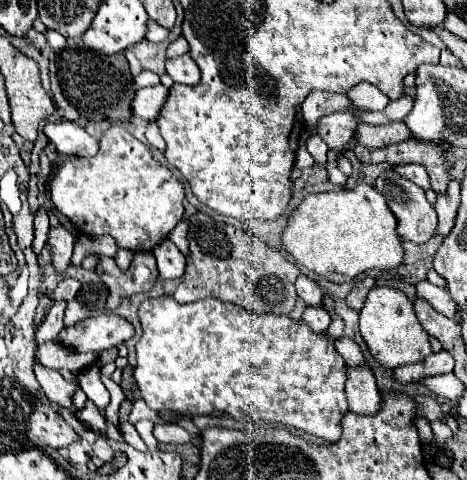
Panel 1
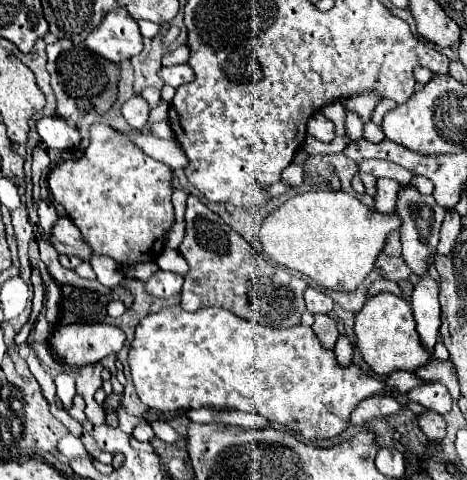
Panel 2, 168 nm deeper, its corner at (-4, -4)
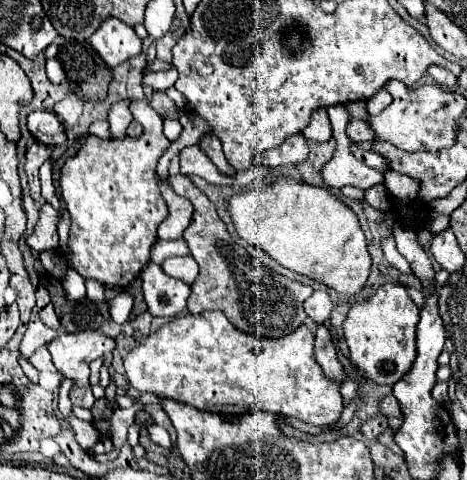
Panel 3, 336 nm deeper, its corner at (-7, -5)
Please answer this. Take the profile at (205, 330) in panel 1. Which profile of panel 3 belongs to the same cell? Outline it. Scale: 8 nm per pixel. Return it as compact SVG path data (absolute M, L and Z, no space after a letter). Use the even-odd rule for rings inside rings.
M203 312L199 316L187 314L161 326L155 334L133 348L125 358L125 374L131 386L139 392L175 398L205 412L245 414L253 410L265 410L291 416L313 426L327 426L339 420L343 412L343 398L339 394L339 384L325 378L323 370L315 362L313 340L315 338L305 324L283 338L259 340L235 330L223 312Z

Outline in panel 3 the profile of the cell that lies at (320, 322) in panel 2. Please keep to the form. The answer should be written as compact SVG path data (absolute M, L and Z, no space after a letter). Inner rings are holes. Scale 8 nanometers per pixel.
M323 324L317 326L317 334L315 334L315 360L327 378L335 380L337 384L345 382L345 372L337 360L337 352L335 352L331 334Z

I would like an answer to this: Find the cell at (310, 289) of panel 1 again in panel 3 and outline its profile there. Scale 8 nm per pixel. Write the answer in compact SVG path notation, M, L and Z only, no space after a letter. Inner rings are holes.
M313 292L307 300L305 300L305 312L307 316L315 322L315 324L325 324L331 316L331 310L333 310L333 304L329 300L329 294L327 292Z

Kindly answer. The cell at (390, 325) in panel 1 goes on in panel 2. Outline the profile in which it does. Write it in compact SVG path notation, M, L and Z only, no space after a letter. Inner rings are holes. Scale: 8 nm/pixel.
M376 293L366 301L362 311L356 315L354 331L358 337L358 349L366 363L378 375L390 375L394 371L416 371L424 367L432 353L422 345L420 335L416 333L416 323L412 319L410 303L392 293Z

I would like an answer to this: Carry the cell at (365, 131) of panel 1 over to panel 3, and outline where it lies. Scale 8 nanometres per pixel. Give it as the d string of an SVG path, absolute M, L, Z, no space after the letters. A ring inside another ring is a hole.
M351 118L347 124L347 136L353 142L365 142L365 140L371 140L371 130L367 130L367 124L363 120Z

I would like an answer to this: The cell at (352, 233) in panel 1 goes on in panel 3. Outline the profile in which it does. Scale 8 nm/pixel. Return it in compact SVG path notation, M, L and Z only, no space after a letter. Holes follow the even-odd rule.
M277 176L273 184L233 194L225 202L233 226L241 238L269 254L283 268L323 282L339 294L357 294L371 270L365 234L357 214L327 188Z

